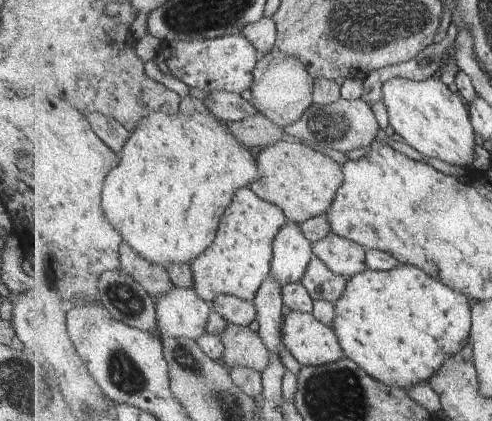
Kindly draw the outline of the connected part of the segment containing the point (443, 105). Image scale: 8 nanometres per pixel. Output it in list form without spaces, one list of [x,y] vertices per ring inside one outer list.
[[[439,75],[422,81],[404,77],[385,81],[382,102],[395,132],[421,155],[438,158],[464,168],[473,162],[476,132],[468,105],[461,95],[449,90],[448,84],[445,84]]]

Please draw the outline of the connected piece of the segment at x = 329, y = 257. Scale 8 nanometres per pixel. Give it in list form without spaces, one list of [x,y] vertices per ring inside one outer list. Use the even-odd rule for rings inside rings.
[[[332,232],[313,246],[315,256],[338,275],[352,278],[368,269],[367,248],[350,238]]]

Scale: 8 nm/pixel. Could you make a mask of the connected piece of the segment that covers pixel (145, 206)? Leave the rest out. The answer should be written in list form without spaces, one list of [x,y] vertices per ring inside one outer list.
[[[153,111],[148,117],[141,119],[137,128],[131,135],[131,138],[125,143],[120,155],[119,166],[113,167],[113,170],[107,175],[105,180],[105,188],[103,188],[103,206],[109,220],[118,229],[125,241],[127,241],[141,256],[148,258],[154,263],[165,265],[167,268],[171,263],[191,264],[192,260],[204,254],[204,252],[215,242],[220,223],[222,222],[223,213],[230,206],[235,198],[236,192],[245,187],[252,187],[255,181],[262,176],[258,160],[251,154],[251,150],[244,145],[232,133],[227,126],[226,121],[215,117],[212,113],[201,114],[201,112],[193,112],[193,114],[183,115],[181,112],[177,114],[166,113],[165,111]]]

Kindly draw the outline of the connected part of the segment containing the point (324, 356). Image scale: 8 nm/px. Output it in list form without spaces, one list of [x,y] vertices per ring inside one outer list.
[[[289,311],[282,326],[284,346],[302,365],[326,365],[346,354],[333,327],[319,322],[313,313]]]

